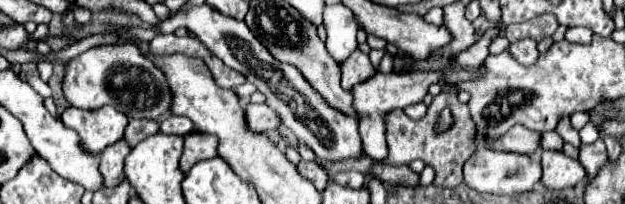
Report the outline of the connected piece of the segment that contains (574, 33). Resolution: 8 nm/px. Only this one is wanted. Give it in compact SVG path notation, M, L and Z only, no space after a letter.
M586 27L569 28L565 34L565 39L578 44L588 44L592 40L593 33Z

